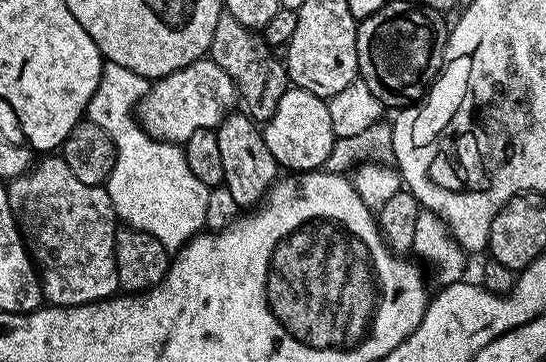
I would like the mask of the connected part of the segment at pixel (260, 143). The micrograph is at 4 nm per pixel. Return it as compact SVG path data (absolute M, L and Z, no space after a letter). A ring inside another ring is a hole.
M231 113L216 128L220 141L220 154L224 164L224 185L232 193L240 209L250 209L266 198L266 192L274 186L280 175L278 163L268 150L259 124L245 113Z

